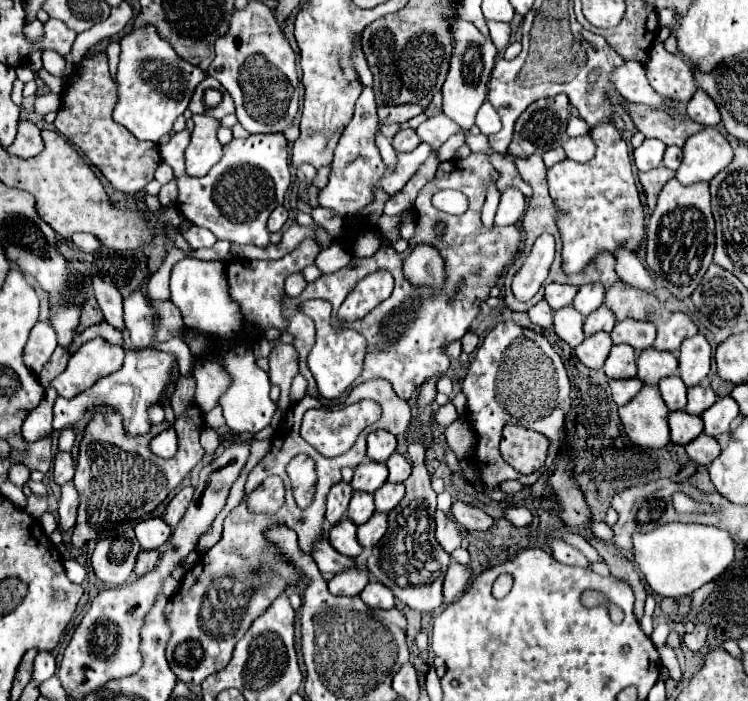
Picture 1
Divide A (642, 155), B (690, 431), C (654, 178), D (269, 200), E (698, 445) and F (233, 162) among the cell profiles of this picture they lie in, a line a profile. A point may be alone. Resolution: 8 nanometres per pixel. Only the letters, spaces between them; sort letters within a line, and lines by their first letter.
A
B
C
D F
E

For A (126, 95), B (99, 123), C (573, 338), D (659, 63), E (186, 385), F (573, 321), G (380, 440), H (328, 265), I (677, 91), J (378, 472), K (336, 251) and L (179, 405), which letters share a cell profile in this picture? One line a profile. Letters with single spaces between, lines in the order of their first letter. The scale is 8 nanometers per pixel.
A
B
C F
D I
E L
G
H K
J

